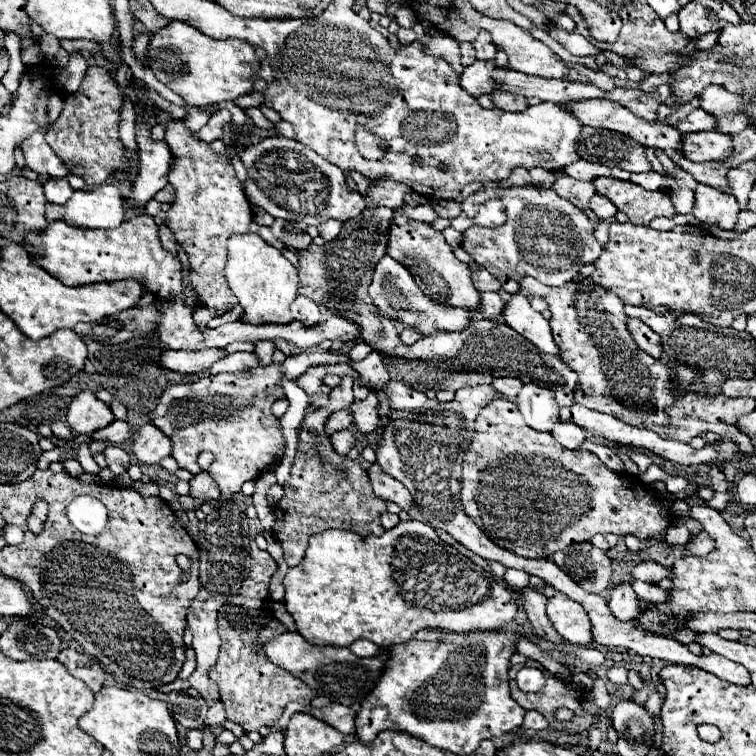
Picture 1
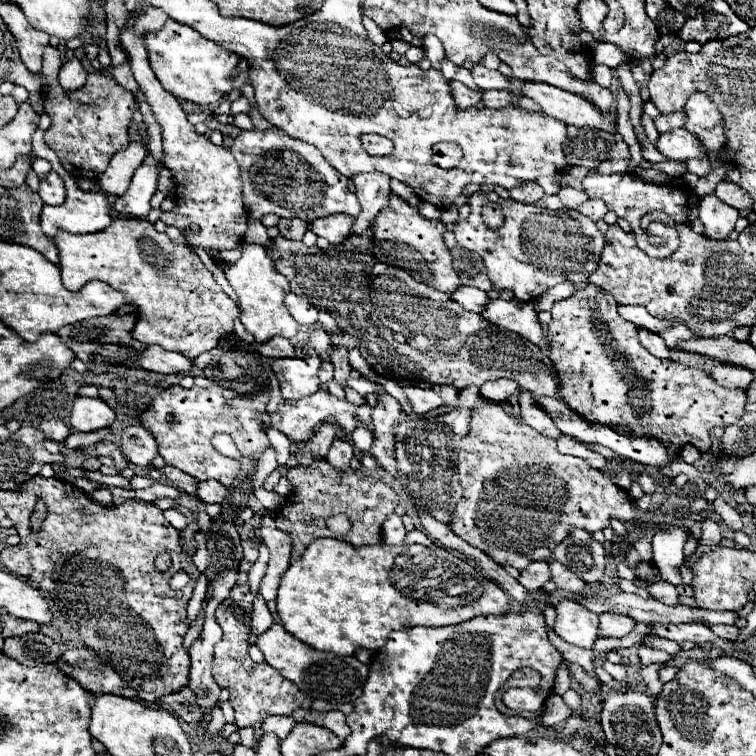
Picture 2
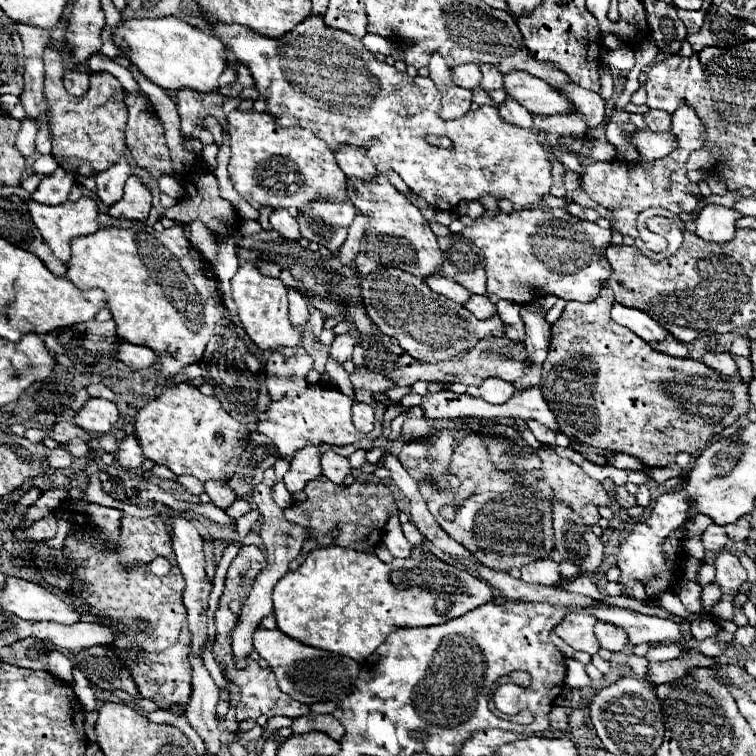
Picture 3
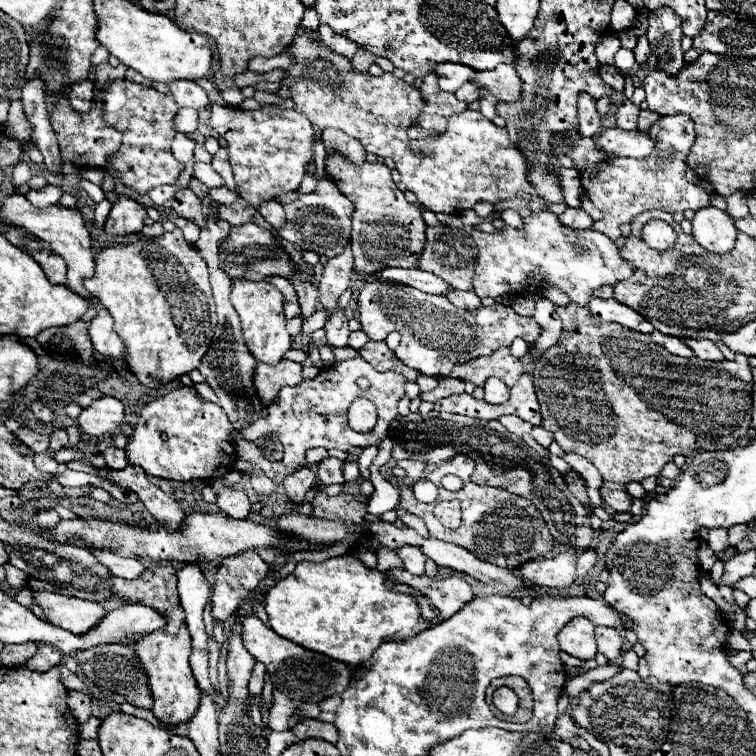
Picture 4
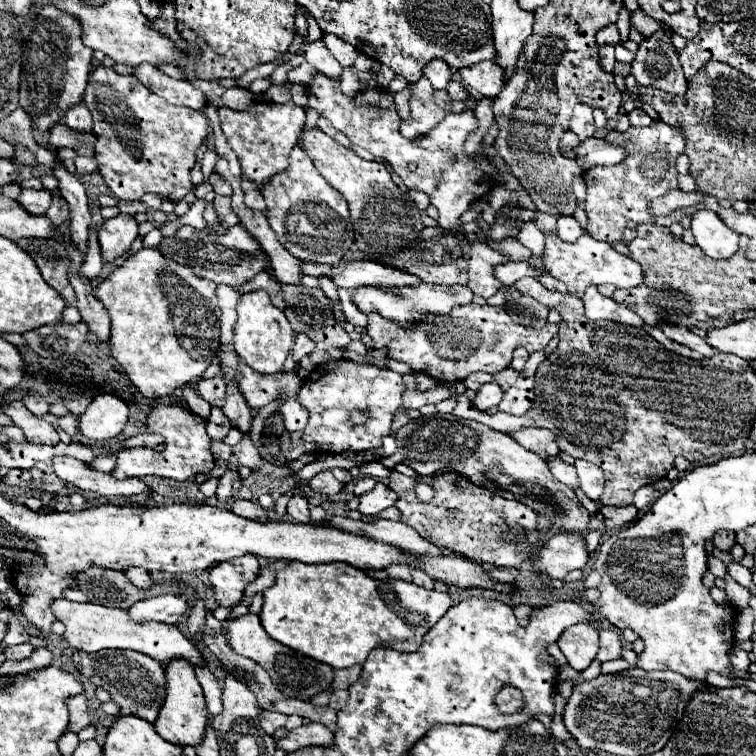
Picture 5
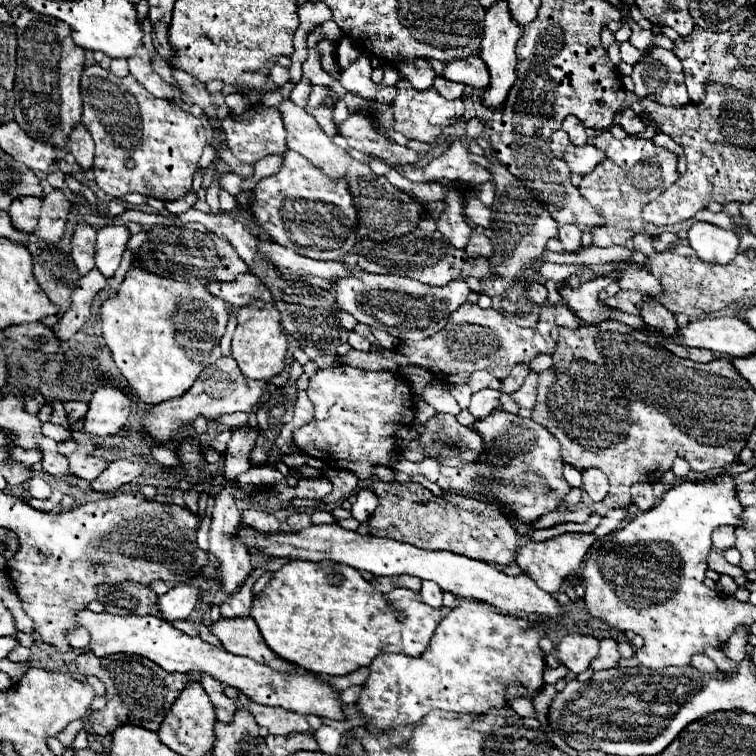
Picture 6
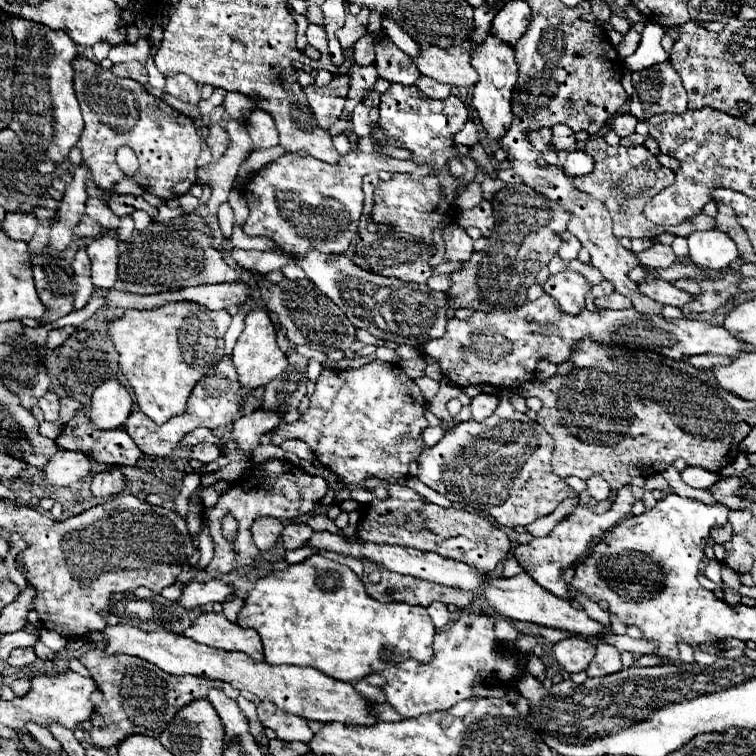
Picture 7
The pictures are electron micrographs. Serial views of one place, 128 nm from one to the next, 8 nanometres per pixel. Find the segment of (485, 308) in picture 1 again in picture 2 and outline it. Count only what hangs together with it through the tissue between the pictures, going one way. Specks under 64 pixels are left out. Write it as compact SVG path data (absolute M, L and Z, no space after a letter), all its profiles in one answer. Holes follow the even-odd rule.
M460 286L460 288L454 292L452 298L454 298L460 306L464 306L464 308L468 308L470 312L476 312L476 314L484 312L484 304L488 304L488 300L490 300L488 292L478 290L478 288L470 288L470 286Z

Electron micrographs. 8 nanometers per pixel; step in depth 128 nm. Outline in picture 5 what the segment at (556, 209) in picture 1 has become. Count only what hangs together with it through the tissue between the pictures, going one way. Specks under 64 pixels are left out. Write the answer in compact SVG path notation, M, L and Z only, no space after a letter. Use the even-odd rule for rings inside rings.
M546 232L546 248L544 248L544 264L546 272L564 282L568 286L568 292L576 298L584 296L584 290L588 286L600 286L600 284L614 284L616 288L634 288L642 282L642 268L632 258L616 252L612 244L594 240L590 234L582 234L576 242L564 242L554 232ZM472 242L472 256L470 256L470 266L468 266L468 274L470 274L470 290L476 296L482 298L490 298L500 290L500 280L494 276L494 268L500 264L510 262L512 258L508 254L502 254L498 250L494 250L492 246L488 246L486 242Z

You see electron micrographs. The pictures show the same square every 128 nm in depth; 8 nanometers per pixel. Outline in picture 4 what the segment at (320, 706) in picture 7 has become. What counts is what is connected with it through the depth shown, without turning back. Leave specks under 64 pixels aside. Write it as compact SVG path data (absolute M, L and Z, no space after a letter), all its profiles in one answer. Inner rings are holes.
M34 592L34 602L42 608L48 622L70 630L72 634L88 632L106 614L98 602L54 592Z

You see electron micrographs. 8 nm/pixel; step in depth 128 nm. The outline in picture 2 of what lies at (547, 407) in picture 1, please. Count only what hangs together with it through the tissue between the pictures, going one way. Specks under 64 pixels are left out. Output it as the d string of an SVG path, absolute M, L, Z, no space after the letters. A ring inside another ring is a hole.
M528 390L520 392L520 416L528 426L532 426L542 436L560 436L560 430L556 428L556 424L552 424L552 416L548 416L548 412L544 412L542 408L536 408L536 400Z

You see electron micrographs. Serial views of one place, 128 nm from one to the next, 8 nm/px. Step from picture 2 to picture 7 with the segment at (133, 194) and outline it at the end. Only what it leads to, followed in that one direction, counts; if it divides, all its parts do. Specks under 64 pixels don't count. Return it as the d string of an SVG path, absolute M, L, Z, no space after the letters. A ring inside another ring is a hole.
M112 234L98 236L88 246L88 258L92 262L92 284L98 288L112 288L118 278L118 238Z

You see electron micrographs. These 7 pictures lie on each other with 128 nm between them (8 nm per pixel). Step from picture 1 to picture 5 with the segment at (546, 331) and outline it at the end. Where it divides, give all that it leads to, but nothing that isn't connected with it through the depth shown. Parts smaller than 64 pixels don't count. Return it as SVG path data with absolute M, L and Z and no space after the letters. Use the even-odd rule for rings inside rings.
M420 284L420 286L414 286L414 288L402 288L402 290L394 290L394 288L374 288L374 286L362 286L362 288L356 288L356 292L352 292L352 300L354 304L364 312L368 314L370 310L376 310L378 314L386 316L386 318L392 318L392 320L398 320L400 326L408 326L408 322L412 320L418 320L420 314L446 314L452 310L452 306L464 306L468 302L472 302L474 294L468 286L436 286L436 284Z

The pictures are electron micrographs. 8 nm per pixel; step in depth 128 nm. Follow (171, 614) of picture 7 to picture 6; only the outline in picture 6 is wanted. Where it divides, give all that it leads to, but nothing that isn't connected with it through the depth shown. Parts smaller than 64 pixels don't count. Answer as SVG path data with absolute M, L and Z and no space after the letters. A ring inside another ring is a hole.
M120 582L116 586L102 584L98 588L98 602L104 604L106 612L112 614L156 614L154 602L158 600L156 592L152 592L148 586L132 584L130 582ZM176 620L176 622L173 622L172 624L175 628L178 628L192 637L199 637L204 640L204 642L214 644L214 646L218 646L218 648L224 648L224 646L220 646L220 642L216 640L216 636L210 634L210 628L202 623Z

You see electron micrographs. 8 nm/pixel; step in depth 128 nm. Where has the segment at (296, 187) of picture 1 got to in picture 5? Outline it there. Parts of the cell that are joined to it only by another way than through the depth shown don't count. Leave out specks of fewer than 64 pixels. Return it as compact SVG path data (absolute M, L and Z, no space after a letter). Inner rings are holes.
M142 64L142 66L134 68L134 74L146 88L160 94L162 98L166 98L172 104L188 106L188 108L194 108L200 112L208 104L208 98L200 88L192 86L188 80L174 80L150 64ZM254 102L248 110L232 110L232 108L220 106L218 116L220 116L220 128L230 148L238 156L242 174L250 182L254 182L258 192L264 188L264 184L268 184L272 176L288 168L290 150L296 146L298 136L304 130L304 122L306 122L304 108L296 106L294 102L284 102L284 104Z

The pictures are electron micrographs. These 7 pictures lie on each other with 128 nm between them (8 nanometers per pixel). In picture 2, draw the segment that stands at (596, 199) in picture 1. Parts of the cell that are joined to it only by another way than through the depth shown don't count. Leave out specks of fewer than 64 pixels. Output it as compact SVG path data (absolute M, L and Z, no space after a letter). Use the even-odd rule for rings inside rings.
M596 198L586 200L584 204L580 204L580 206L578 206L578 210L580 210L584 216L592 218L594 222L596 222L596 220L600 220L600 216L604 216L604 214L608 212L608 208L606 208L600 200L596 200Z

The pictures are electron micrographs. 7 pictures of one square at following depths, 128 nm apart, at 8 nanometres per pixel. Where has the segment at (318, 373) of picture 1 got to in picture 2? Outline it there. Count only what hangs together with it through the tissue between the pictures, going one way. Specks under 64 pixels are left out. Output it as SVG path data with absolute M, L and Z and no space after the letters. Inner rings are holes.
M294 356L272 362L284 398L302 398L320 388L318 356Z

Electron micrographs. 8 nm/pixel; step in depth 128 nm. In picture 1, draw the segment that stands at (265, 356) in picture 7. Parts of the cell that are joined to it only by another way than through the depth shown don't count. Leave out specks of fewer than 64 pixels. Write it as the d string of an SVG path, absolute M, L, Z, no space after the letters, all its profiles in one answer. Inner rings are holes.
M236 234L228 240L228 262L226 280L240 306L244 308L242 320L250 324L288 324L292 320L290 304L298 296L296 266L292 266L274 246L262 240L258 234Z

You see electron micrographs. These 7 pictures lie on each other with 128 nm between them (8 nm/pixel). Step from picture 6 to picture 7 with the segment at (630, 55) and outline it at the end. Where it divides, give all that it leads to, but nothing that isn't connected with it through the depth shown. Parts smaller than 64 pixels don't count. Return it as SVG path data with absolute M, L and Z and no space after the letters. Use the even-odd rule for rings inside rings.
M646 22L638 50L632 56L624 58L626 68L632 72L638 72L638 70L644 70L644 68L650 68L654 64L668 60L668 54L664 52L664 48L661 46L664 32L666 32L666 28L662 28L654 22Z

